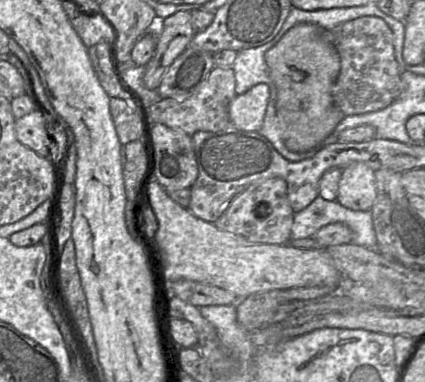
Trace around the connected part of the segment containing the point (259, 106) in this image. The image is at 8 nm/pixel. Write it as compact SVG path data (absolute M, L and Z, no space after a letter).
M265 84L256 85L247 92L236 95L229 107L231 124L244 131L259 131L268 99L269 90Z

